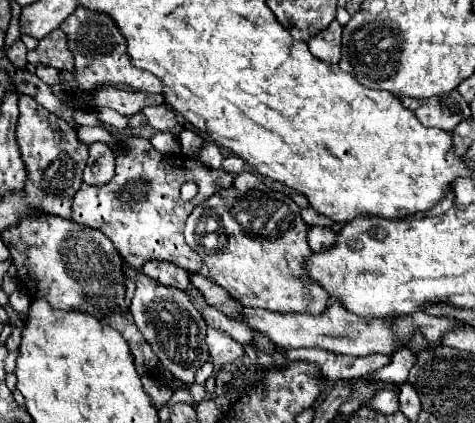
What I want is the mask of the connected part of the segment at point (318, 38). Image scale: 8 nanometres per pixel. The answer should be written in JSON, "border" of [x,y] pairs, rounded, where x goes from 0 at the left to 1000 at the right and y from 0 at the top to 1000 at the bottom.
{"border":[[[703,47],[691,66],[661,80],[653,90],[648,109],[653,109],[653,123],[665,137],[686,142],[691,151],[712,151],[712,142],[716,142],[716,99],[720,99],[720,61]]]}

